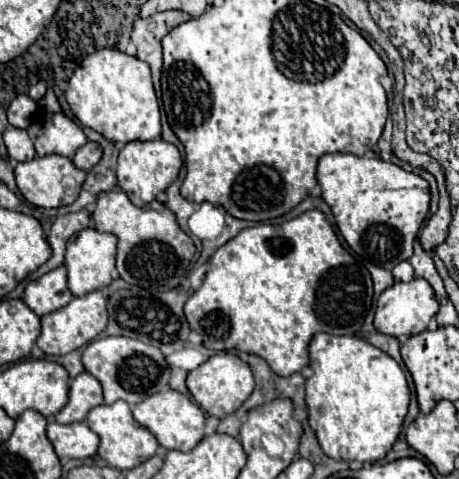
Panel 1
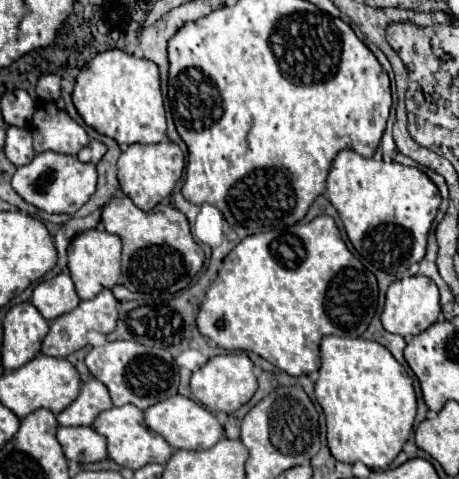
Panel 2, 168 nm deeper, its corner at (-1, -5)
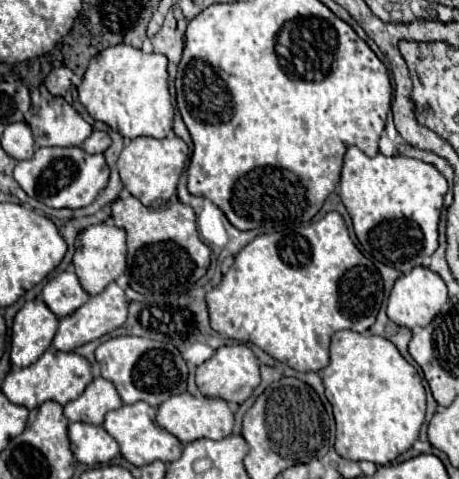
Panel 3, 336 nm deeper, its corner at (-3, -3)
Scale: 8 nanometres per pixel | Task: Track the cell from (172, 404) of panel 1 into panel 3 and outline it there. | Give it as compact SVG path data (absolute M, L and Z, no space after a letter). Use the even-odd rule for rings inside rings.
M183 392L179 396L169 398L157 408L157 424L177 436L183 444L189 444L199 438L211 438L211 440L221 440L231 434L233 430L233 412L229 404L221 398L207 398L207 396L193 396L189 392Z

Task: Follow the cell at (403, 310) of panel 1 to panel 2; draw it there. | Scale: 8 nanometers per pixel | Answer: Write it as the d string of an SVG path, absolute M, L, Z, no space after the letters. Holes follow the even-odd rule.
M409 276L409 278L397 280L389 286L385 308L381 314L381 322L387 332L407 338L407 336L415 336L415 334L427 330L437 320L439 312L441 312L439 290L437 290L435 282L429 280L427 276Z

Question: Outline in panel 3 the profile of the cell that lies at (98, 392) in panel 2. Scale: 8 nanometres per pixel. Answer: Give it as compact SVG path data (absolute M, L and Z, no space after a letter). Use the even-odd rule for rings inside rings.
M95 378L85 392L65 404L65 416L71 422L87 422L87 424L103 424L105 414L109 410L121 408L123 400L119 398L115 386L105 378Z

